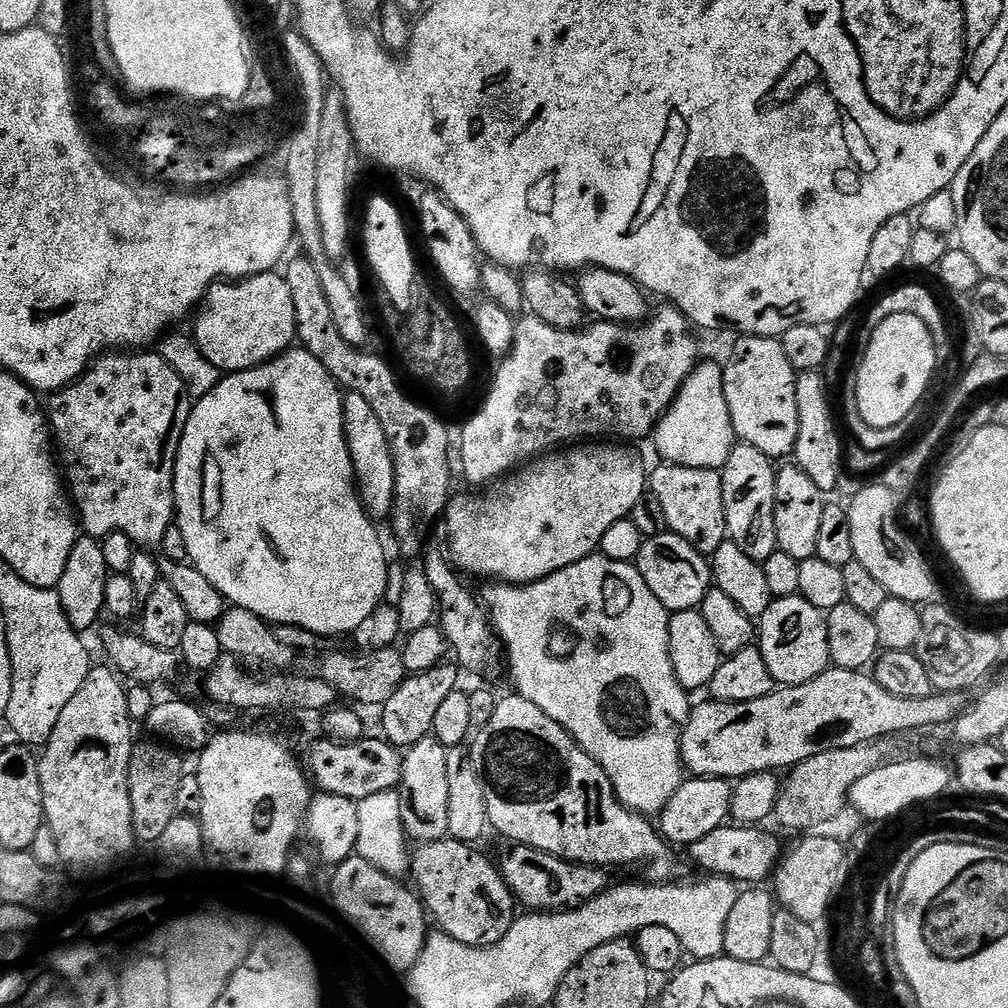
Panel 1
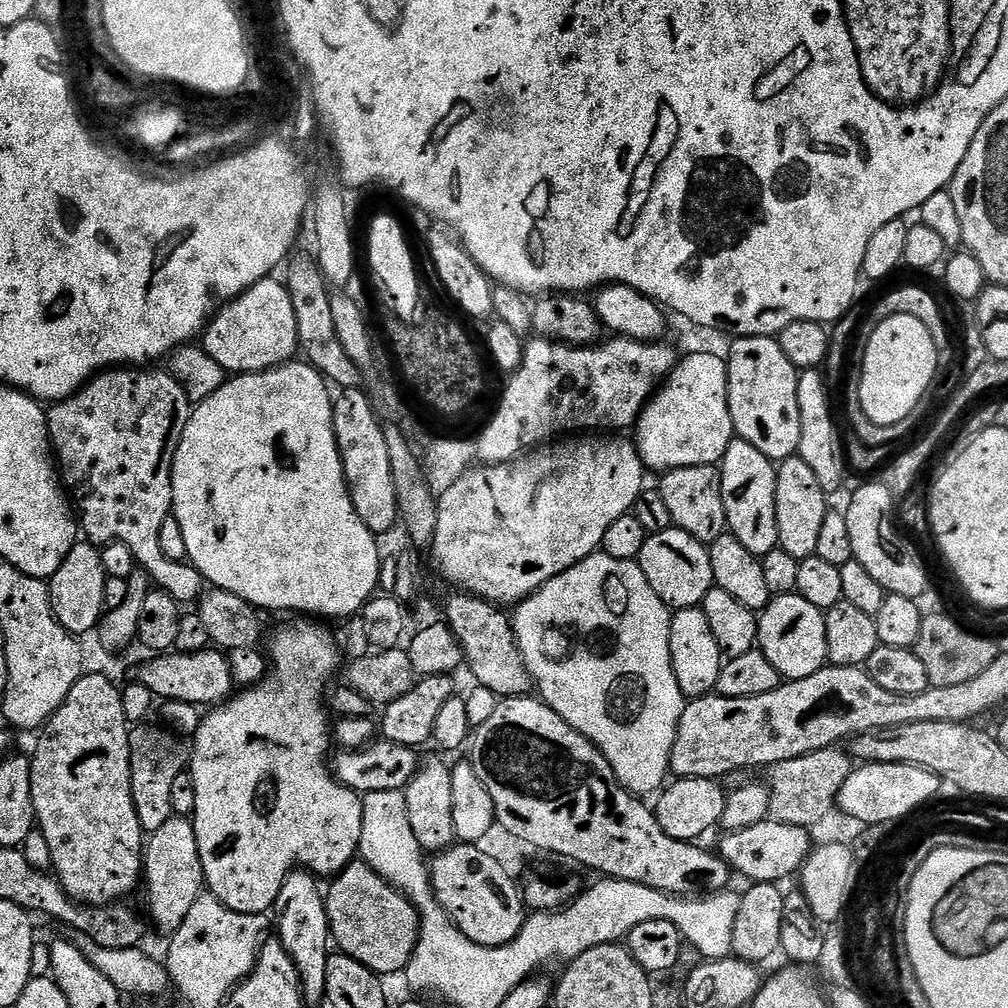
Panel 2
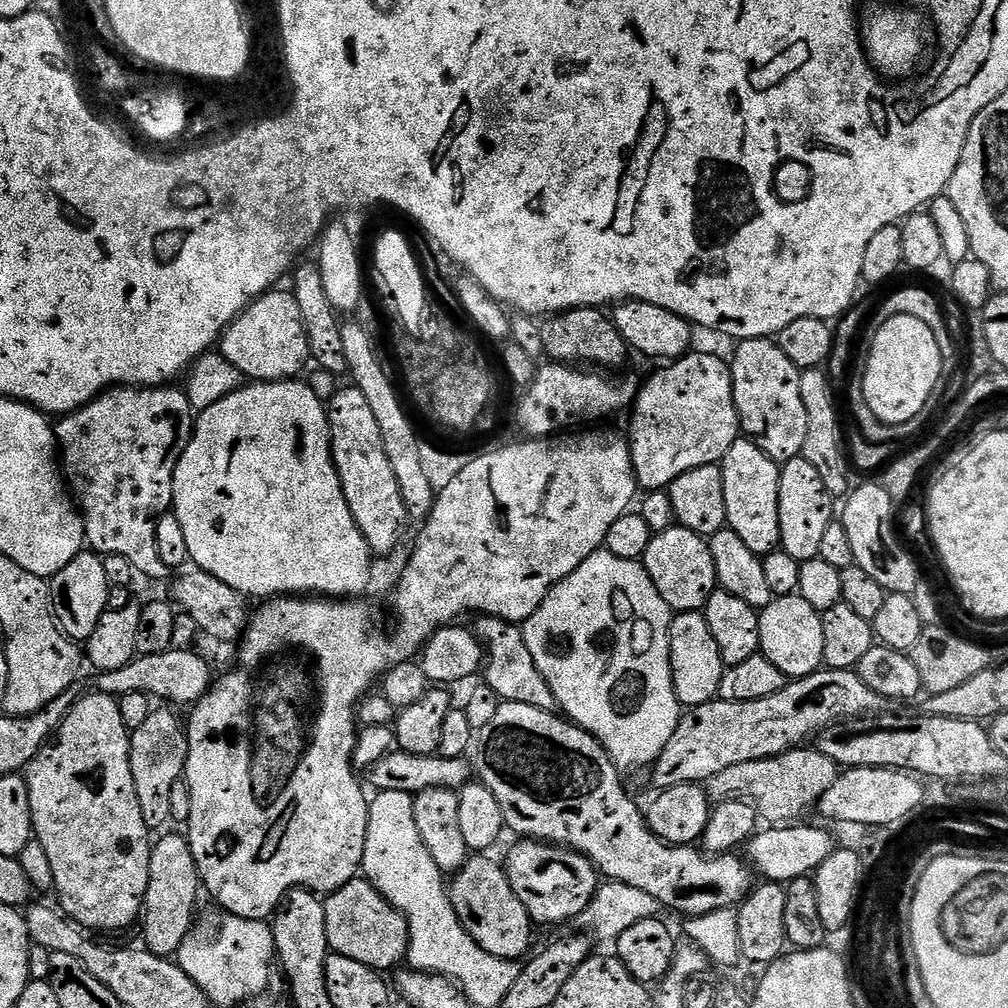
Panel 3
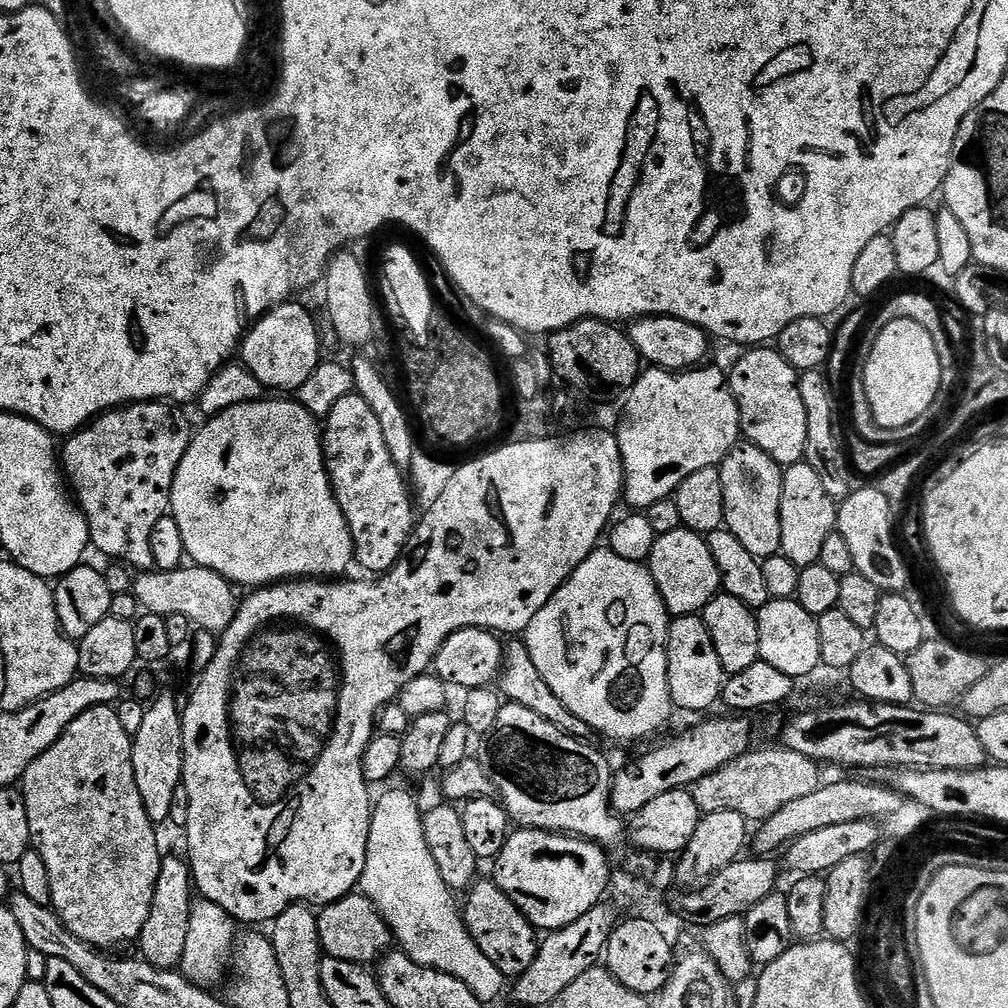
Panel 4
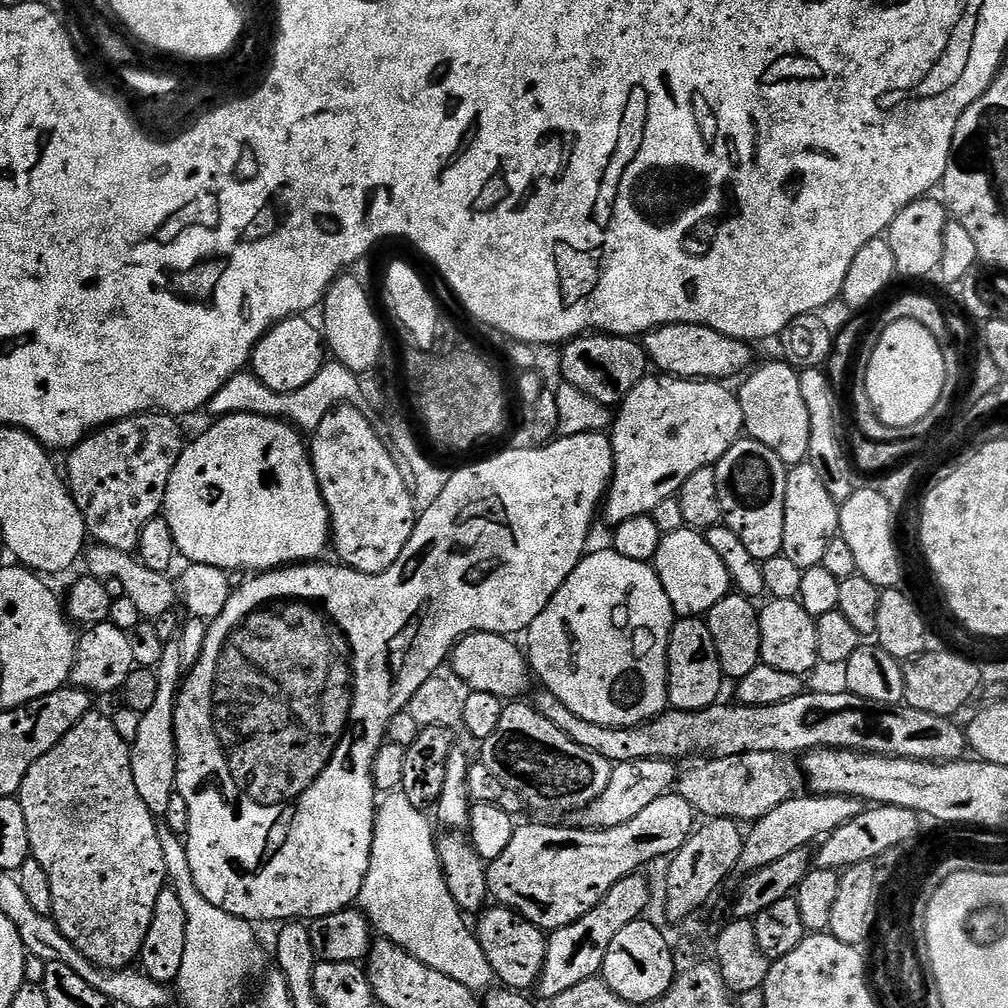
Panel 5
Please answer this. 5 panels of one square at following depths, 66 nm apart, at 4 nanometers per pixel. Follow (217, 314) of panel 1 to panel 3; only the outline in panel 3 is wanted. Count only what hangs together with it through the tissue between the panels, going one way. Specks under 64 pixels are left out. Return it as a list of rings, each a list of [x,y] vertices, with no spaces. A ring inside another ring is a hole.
[[[273,290],[265,292],[263,296],[253,300],[247,310],[237,318],[228,331],[220,338],[218,351],[226,358],[249,381],[267,382],[269,380],[291,380],[301,375],[307,364],[310,364],[310,353],[308,350],[308,335],[302,322],[302,310],[298,310],[298,302],[293,298],[291,291]]]

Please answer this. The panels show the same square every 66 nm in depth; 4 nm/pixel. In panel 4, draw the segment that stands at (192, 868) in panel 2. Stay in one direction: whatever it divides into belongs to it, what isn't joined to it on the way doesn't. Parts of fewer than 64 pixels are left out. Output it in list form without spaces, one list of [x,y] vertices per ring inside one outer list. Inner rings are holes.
[[[165,855],[160,862],[158,886],[154,886],[154,902],[150,918],[138,941],[139,955],[150,966],[162,970],[179,969],[186,950],[186,933],[190,931],[190,910],[194,899],[194,881],[187,859]]]

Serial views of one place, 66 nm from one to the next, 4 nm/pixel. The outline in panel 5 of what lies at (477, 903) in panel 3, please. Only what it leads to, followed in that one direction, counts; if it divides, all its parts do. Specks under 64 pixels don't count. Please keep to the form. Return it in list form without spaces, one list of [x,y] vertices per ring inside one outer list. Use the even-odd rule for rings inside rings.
[[[491,908],[479,913],[477,920],[480,921],[474,924],[474,931],[476,941],[490,962],[493,977],[509,990],[535,989],[546,962],[548,942],[545,933],[510,908]]]

